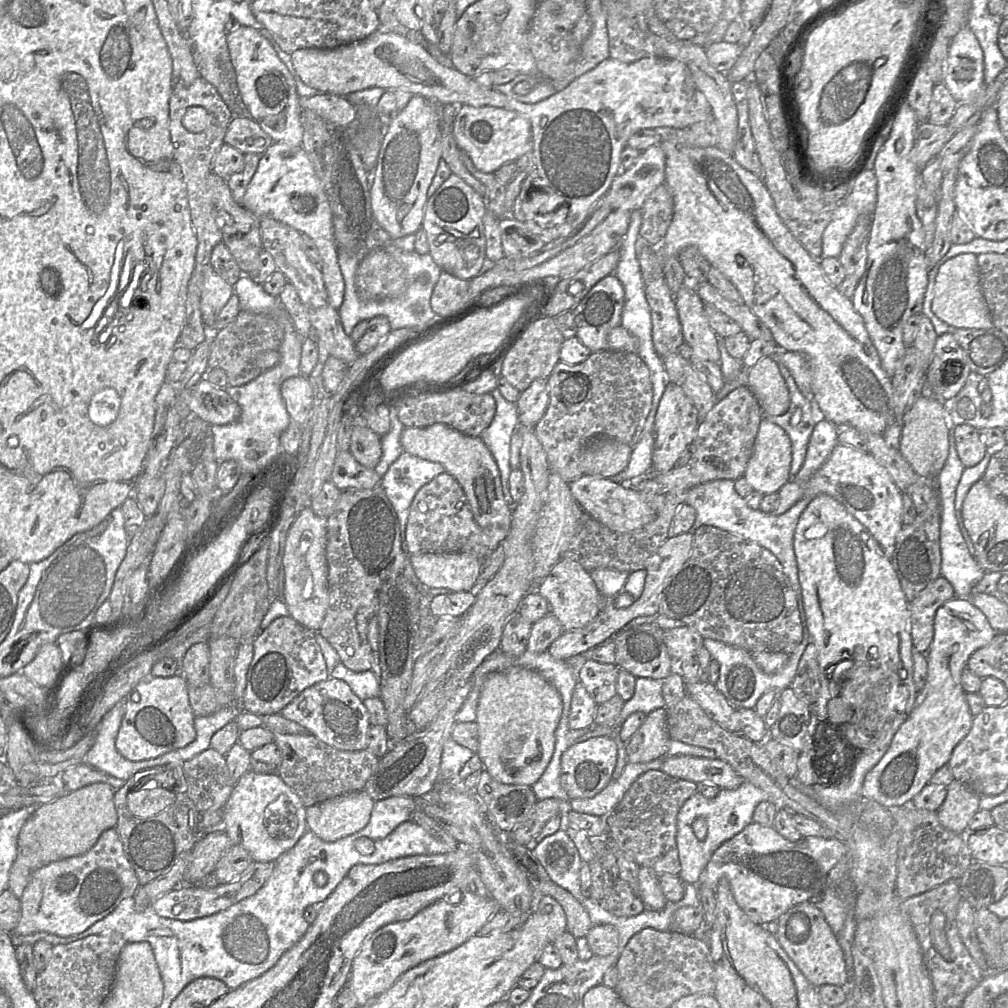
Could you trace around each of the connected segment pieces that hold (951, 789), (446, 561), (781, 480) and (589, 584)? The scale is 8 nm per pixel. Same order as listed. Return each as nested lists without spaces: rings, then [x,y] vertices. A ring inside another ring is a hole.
[[[956,779],[947,786],[947,795],[937,810],[941,825],[958,834],[966,834],[974,814],[980,809],[977,795]]]
[[[470,553],[413,554],[409,561],[418,581],[432,588],[448,588],[452,592],[471,591],[480,572],[480,560]]]
[[[763,417],[743,477],[754,491],[777,493],[789,480],[792,443],[783,428]]]
[[[560,558],[533,588],[546,599],[550,613],[559,620],[563,631],[585,626],[596,617],[602,607],[602,595],[590,577],[590,573],[569,559]]]

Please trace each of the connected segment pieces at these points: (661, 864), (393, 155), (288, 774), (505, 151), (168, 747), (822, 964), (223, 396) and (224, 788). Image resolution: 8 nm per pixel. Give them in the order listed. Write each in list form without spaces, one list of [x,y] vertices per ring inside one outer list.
[[[648,770],[629,787],[623,799],[605,816],[605,829],[615,844],[640,867],[648,867],[657,874],[678,875],[680,863],[676,846],[677,813],[683,803],[697,791],[697,783],[670,776],[662,770]]]
[[[412,95],[406,106],[391,118],[376,165],[368,173],[372,217],[390,238],[414,234],[421,227],[428,188],[440,157],[439,106],[420,95]]]
[[[273,733],[281,750],[278,775],[298,795],[305,807],[355,791],[361,791],[376,770],[379,758],[370,750],[343,751],[329,746],[311,733]]]
[[[458,105],[452,135],[459,150],[483,173],[494,173],[508,162],[515,162],[532,145],[530,122],[526,116],[495,106]]]
[[[179,675],[172,677],[148,676],[136,685],[134,690],[139,693],[140,701],[134,702],[131,699],[131,693],[125,698],[125,713],[116,738],[116,749],[124,758],[134,762],[154,759],[183,748],[195,740],[195,715],[190,706],[187,685],[186,679]]]
[[[802,902],[782,914],[778,920],[777,941],[806,980],[815,988],[825,984],[843,986],[847,981],[844,956],[837,937],[823,913],[809,902]]]
[[[202,377],[188,393],[188,410],[210,425],[223,425],[236,421],[241,409],[227,390],[211,384]]]
[[[208,748],[186,761],[183,773],[187,795],[200,813],[223,809],[235,786],[224,755]]]

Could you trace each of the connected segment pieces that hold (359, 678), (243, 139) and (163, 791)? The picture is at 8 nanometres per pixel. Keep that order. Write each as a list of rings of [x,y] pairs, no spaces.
[[[338,662],[330,672],[330,676],[346,682],[362,701],[367,698],[379,697],[380,683],[371,670],[354,672]]]
[[[233,116],[226,128],[224,142],[242,154],[260,155],[273,143],[260,124],[250,116]]]
[[[163,787],[129,792],[127,795],[128,809],[138,818],[153,817],[171,806],[175,800],[175,792]]]

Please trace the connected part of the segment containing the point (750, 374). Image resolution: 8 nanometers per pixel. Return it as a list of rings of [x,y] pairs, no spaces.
[[[773,356],[763,357],[746,369],[746,385],[764,413],[779,416],[788,409],[789,390],[780,373],[778,361]]]

